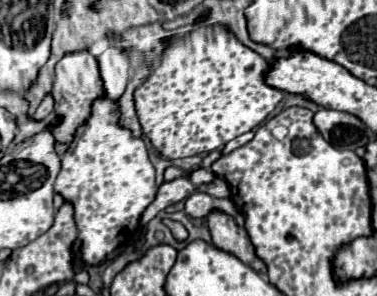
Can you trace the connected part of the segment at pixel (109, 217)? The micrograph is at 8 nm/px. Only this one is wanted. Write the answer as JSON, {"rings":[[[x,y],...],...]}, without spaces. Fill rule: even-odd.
{"rings":[[[109,47],[97,57],[103,81],[103,95],[91,105],[89,119],[79,125],[73,141],[61,157],[61,171],[55,181],[55,193],[75,209],[75,223],[81,241],[81,261],[99,265],[117,247],[131,241],[139,227],[139,219],[147,205],[155,199],[155,169],[149,161],[143,139],[133,137],[127,127],[119,125],[119,109],[115,107],[127,85],[129,57],[117,47]]]}

